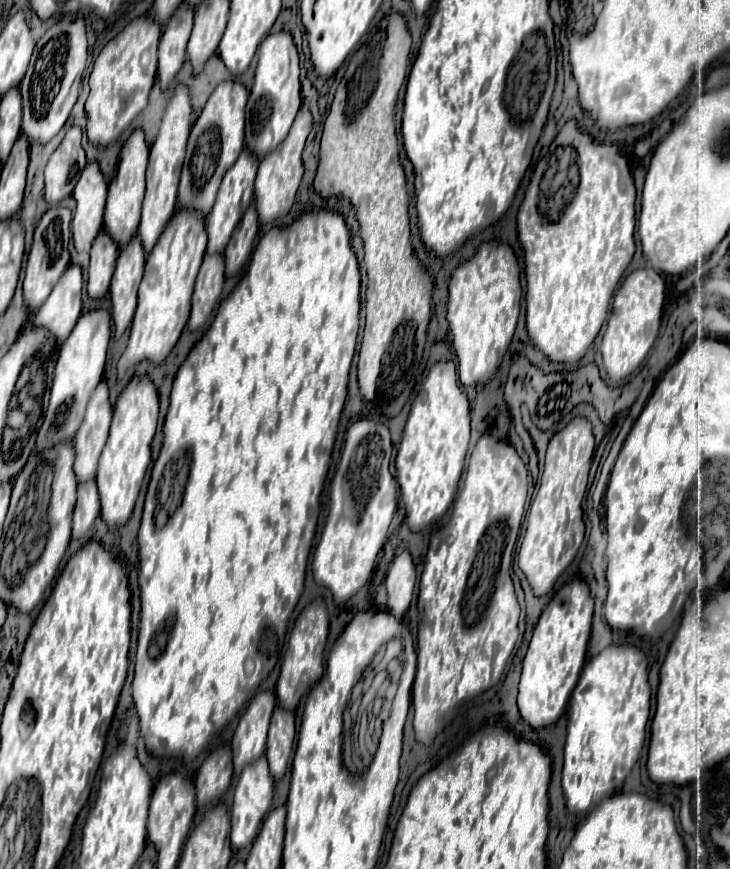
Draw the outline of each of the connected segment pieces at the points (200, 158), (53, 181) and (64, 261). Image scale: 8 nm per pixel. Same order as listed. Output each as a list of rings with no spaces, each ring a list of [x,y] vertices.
[[[234,81],[220,83],[210,95],[210,99],[206,101],[200,117],[196,119],[190,131],[190,139],[188,139],[188,149],[186,149],[186,159],[184,159],[182,179],[180,179],[180,191],[178,191],[180,207],[196,209],[202,215],[210,213],[224,173],[234,165],[236,157],[240,155],[244,147],[246,101],[248,101],[248,89]]]
[[[72,133],[66,135],[66,139],[60,143],[60,147],[52,153],[48,159],[48,165],[44,169],[44,197],[50,205],[56,205],[60,199],[68,197],[74,189],[76,179],[70,179],[70,169],[74,163],[80,161],[84,165],[84,151],[76,145],[76,139]]]
[[[56,207],[56,209],[48,209],[36,231],[34,231],[34,241],[32,241],[32,249],[28,255],[28,263],[26,263],[26,277],[24,277],[24,297],[26,297],[26,305],[32,311],[38,311],[40,305],[48,299],[52,287],[56,285],[56,281],[60,279],[62,271],[70,265],[70,253],[68,253],[68,243],[70,243],[70,221],[72,221],[72,213],[70,209],[64,207]]]

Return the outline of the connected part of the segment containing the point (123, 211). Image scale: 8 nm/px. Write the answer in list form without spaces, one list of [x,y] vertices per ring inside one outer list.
[[[136,129],[130,133],[130,137],[124,141],[120,159],[118,159],[118,169],[114,179],[108,185],[108,201],[104,209],[104,231],[120,245],[124,247],[132,235],[138,229],[140,221],[140,209],[142,209],[142,199],[144,199],[144,171],[148,163],[148,143],[144,139],[144,131]]]

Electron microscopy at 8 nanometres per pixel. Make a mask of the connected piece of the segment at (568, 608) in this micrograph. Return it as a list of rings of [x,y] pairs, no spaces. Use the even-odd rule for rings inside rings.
[[[578,577],[568,581],[544,607],[532,639],[528,643],[524,661],[522,661],[522,677],[518,687],[518,709],[526,723],[532,727],[546,727],[558,721],[564,713],[570,693],[578,681],[580,669],[586,659],[586,645],[592,625],[594,599],[590,597],[588,583]]]

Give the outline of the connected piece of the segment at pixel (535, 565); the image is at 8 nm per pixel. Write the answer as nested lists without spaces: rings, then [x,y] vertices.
[[[574,417],[548,443],[540,487],[526,513],[526,531],[518,553],[518,567],[526,575],[534,595],[546,595],[560,573],[574,559],[582,539],[582,499],[588,485],[588,471],[594,453],[592,425],[586,417]]]

